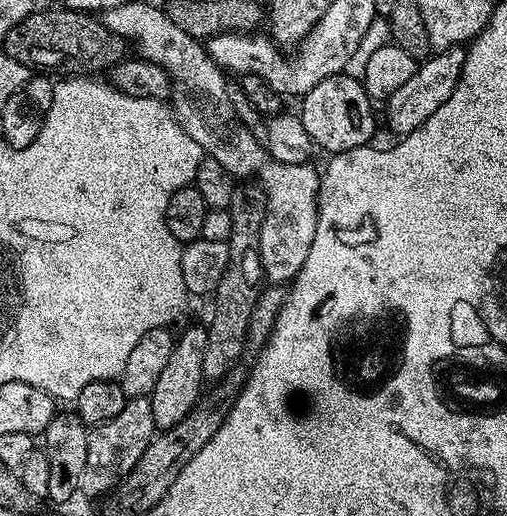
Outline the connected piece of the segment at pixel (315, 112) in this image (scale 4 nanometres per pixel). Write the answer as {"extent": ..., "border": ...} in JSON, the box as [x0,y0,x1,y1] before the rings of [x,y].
{"extent":[300,74,374,153],"border":[[[340,74],[328,77],[320,81],[306,95],[301,96],[302,111],[300,118],[308,137],[312,137],[315,148],[326,150],[326,153],[337,153],[340,151],[356,151],[367,146],[366,143],[374,135],[374,107],[370,104],[370,95],[366,92],[367,84],[361,79]]]}

